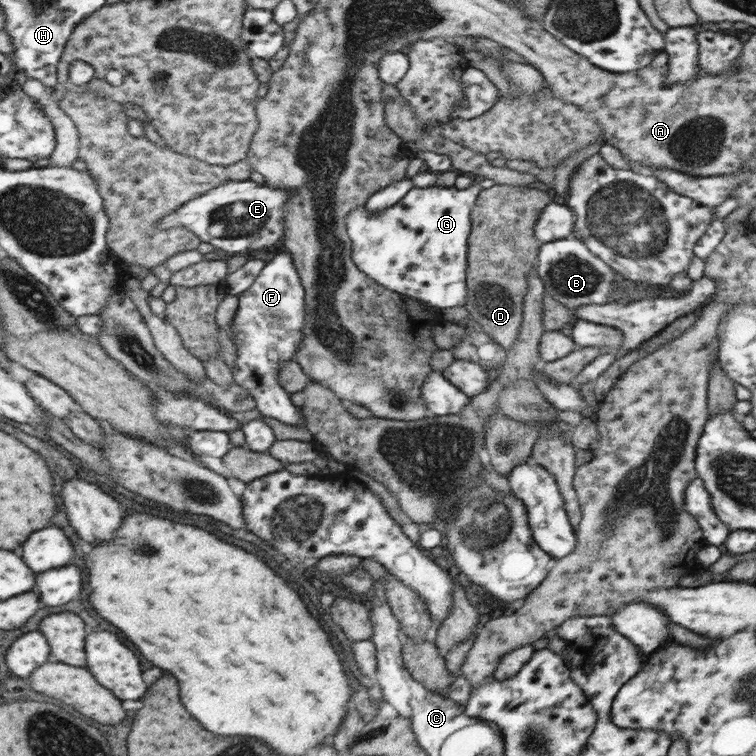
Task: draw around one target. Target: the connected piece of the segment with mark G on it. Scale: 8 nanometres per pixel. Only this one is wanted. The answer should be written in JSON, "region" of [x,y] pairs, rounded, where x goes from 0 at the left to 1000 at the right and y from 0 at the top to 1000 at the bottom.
{"region":[[[628,241],[616,250],[601,247],[550,249],[541,251],[529,267],[503,279],[474,272],[459,286],[456,298],[467,315],[467,345],[474,356],[500,376],[537,389],[578,409],[598,409],[616,402],[616,328],[620,328],[622,280],[630,275],[635,249]]]}

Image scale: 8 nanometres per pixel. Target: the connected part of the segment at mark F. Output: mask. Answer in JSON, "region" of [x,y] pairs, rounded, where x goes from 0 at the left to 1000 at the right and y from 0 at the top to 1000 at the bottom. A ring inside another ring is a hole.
{"region":[[[364,331],[336,376],[317,389],[319,405],[310,427],[308,451],[315,458],[311,505],[324,512],[340,529],[349,549],[384,562],[407,565],[407,548],[399,549],[388,533],[386,521],[373,509],[370,489],[378,479],[390,476],[399,452],[405,403],[398,374],[384,332]]]}

